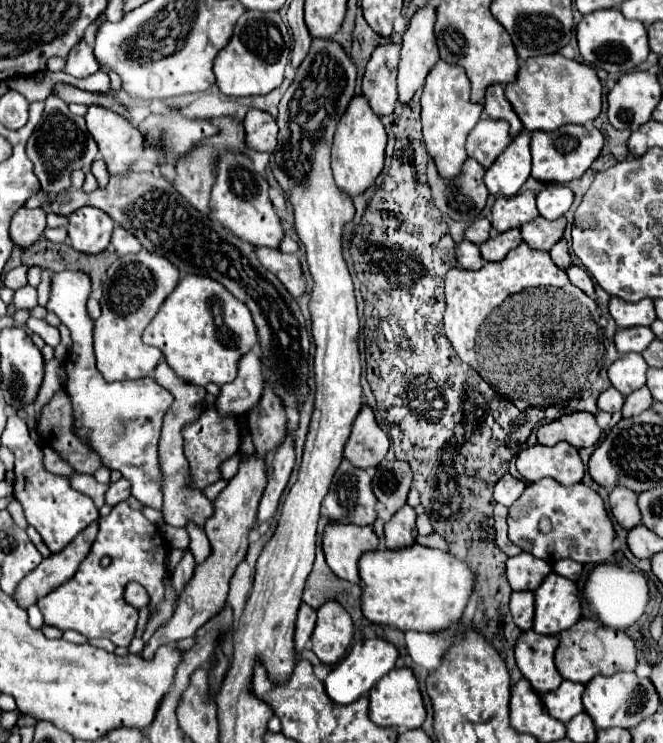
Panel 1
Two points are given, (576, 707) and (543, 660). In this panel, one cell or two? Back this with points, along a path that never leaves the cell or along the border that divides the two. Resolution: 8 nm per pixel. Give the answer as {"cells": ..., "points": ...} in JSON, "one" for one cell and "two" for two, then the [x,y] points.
{"cells":"two","points":[[542,696],[545,693],[553,692],[555,689],[557,689],[557,687],[559,687],[559,685],[561,685],[561,683],[564,680]]}

